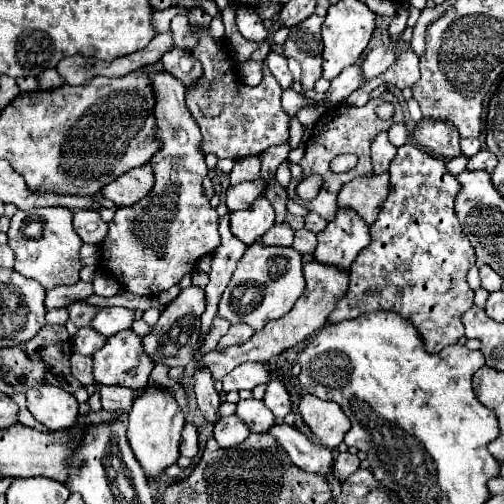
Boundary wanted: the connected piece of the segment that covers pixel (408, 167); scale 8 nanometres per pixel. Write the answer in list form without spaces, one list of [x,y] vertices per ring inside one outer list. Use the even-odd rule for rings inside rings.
[[[403,145],[397,149],[397,155],[393,157],[391,161],[391,167],[389,167],[389,197],[385,199],[383,207],[381,207],[381,213],[377,217],[377,221],[373,223],[373,229],[371,229],[371,245],[365,247],[365,251],[361,251],[361,255],[353,261],[351,269],[349,269],[349,287],[345,291],[345,295],[341,299],[337,299],[335,303],[335,309],[329,313],[327,317],[327,323],[341,323],[345,319],[355,319],[363,313],[371,313],[371,311],[393,311],[393,313],[399,313],[403,319],[407,319],[409,323],[415,325],[415,329],[419,331],[421,339],[423,339],[423,345],[425,345],[425,351],[429,353],[439,353],[443,347],[447,345],[453,345],[457,343],[459,337],[463,337],[463,327],[461,327],[461,315],[463,311],[467,311],[471,305],[473,305],[473,291],[469,289],[467,281],[465,281],[465,275],[469,271],[471,265],[475,265],[475,255],[473,255],[473,249],[469,247],[469,239],[465,239],[465,233],[461,231],[459,223],[457,223],[457,217],[455,217],[455,211],[453,211],[453,205],[455,205],[455,197],[459,195],[461,191],[461,183],[457,181],[457,177],[453,177],[447,167],[445,167],[445,161],[443,159],[437,159],[437,157],[431,157],[429,153],[423,153],[419,151],[417,147],[413,145]]]

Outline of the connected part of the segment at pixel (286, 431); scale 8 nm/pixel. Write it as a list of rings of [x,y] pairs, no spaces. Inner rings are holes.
[[[285,423],[273,425],[269,433],[285,447],[285,451],[289,453],[295,465],[299,465],[303,471],[319,473],[325,479],[329,479],[329,475],[333,473],[335,461],[333,461],[333,453],[327,447],[309,441],[301,431]]]

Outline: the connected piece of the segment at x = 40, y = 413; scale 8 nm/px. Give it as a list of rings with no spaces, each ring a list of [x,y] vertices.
[[[37,385],[27,393],[27,409],[49,431],[61,431],[71,427],[77,421],[79,403],[77,399],[55,387],[55,385]]]

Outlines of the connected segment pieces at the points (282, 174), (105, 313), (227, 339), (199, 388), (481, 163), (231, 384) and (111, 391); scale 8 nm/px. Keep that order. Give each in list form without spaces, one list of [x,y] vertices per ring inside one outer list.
[[[288,159],[283,161],[283,163],[279,166],[277,173],[276,173],[276,179],[279,182],[279,184],[282,187],[287,188],[287,185],[289,184],[292,176],[289,169],[290,162]]]
[[[103,307],[91,321],[91,327],[99,331],[103,337],[113,337],[121,331],[131,329],[135,313],[125,307]]]
[[[235,323],[231,325],[229,333],[221,339],[221,343],[217,345],[217,349],[223,349],[223,347],[231,347],[231,345],[237,345],[237,343],[245,343],[253,337],[253,327],[247,325],[247,323]]]
[[[197,363],[195,373],[193,373],[193,381],[195,381],[195,395],[197,395],[197,405],[199,411],[203,413],[205,421],[215,425],[219,421],[219,405],[221,405],[221,397],[213,385],[213,381],[209,379],[209,371],[205,371],[205,367],[201,367]]]
[[[481,149],[477,155],[473,155],[473,157],[469,159],[467,169],[485,169],[487,173],[493,173],[495,165],[497,165],[497,157],[495,157],[491,151]]]
[[[243,363],[235,367],[231,373],[227,373],[223,381],[223,391],[241,391],[241,389],[253,389],[261,383],[269,383],[271,369],[261,363]]]
[[[103,385],[99,389],[99,395],[101,395],[101,405],[103,409],[123,409],[125,413],[131,411],[131,403],[133,403],[133,395],[135,391],[133,389],[127,389],[127,387],[109,387],[109,385]]]

